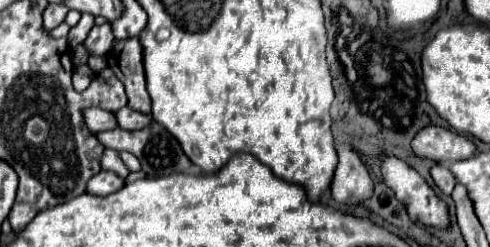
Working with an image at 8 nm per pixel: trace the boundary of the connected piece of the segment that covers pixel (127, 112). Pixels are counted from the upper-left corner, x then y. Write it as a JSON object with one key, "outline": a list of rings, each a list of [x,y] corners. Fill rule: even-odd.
{"outline":[[[129,107],[119,109],[119,111],[115,113],[115,117],[117,117],[117,121],[119,121],[119,127],[121,127],[121,129],[129,129],[129,131],[133,131],[133,129],[143,129],[143,127],[147,127],[147,125],[151,123],[151,119],[153,119],[151,115],[133,111],[133,109],[129,109]]]}

